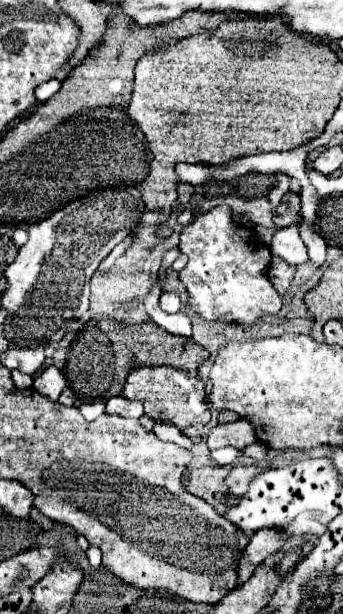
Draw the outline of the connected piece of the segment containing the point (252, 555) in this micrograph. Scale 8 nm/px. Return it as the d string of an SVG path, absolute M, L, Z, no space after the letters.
M273 528L257 530L251 536L247 548L243 550L243 558L239 562L239 568L237 568L237 582L239 582L239 586L245 584L253 576L255 568L259 564L263 564L267 556L271 556L271 554L281 550L281 540L279 538L281 538L281 534L277 530L273 530Z

